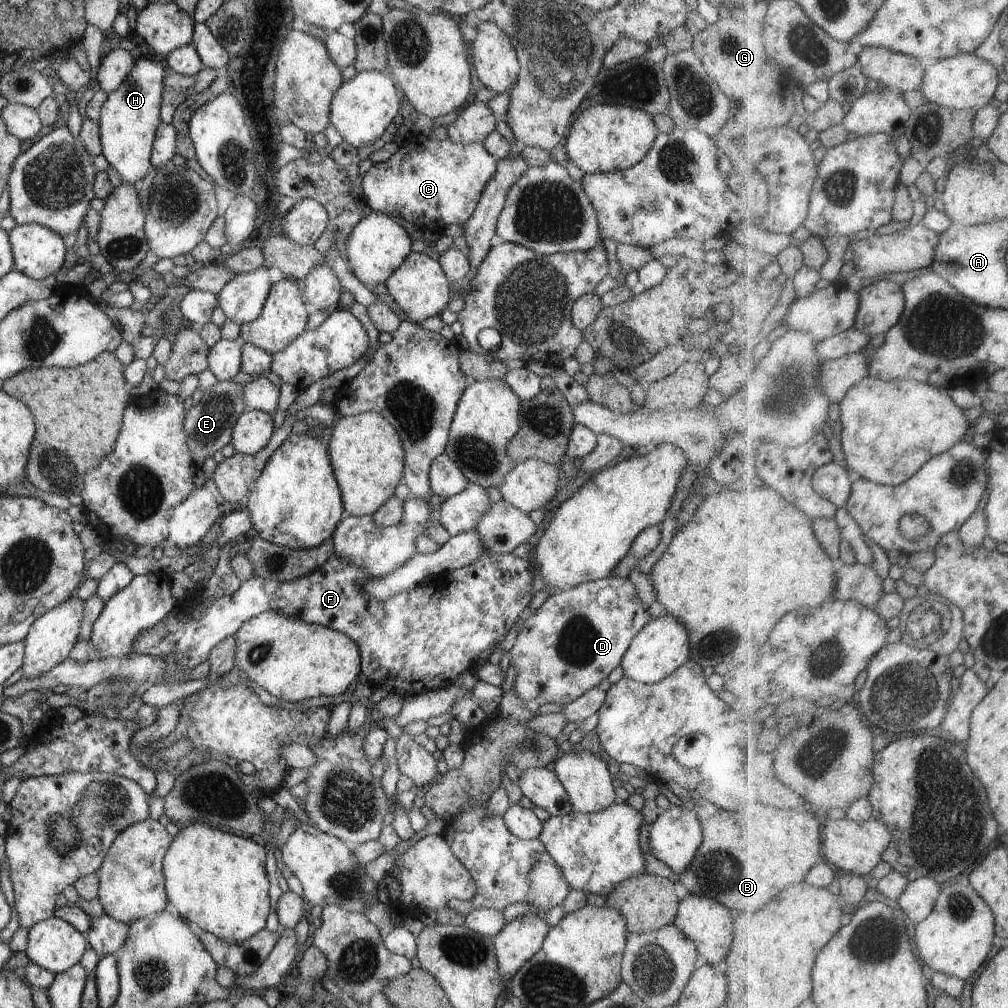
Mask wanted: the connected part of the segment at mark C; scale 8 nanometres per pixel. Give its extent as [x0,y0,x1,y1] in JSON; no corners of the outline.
[361,132,496,236]

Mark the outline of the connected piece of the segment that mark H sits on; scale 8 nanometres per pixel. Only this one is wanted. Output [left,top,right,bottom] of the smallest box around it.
[99,58,166,185]

